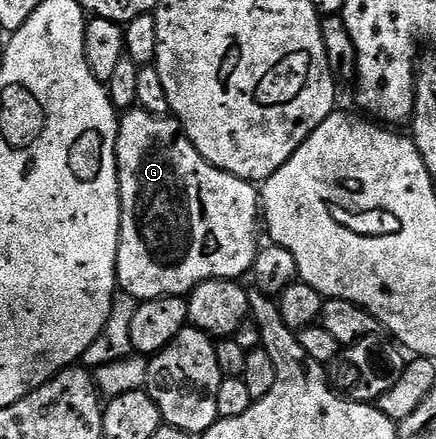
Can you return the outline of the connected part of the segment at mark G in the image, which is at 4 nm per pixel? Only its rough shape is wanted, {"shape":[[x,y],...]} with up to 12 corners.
{"shape":[[120,115],[117,285],[241,280],[259,190],[172,116]]}

